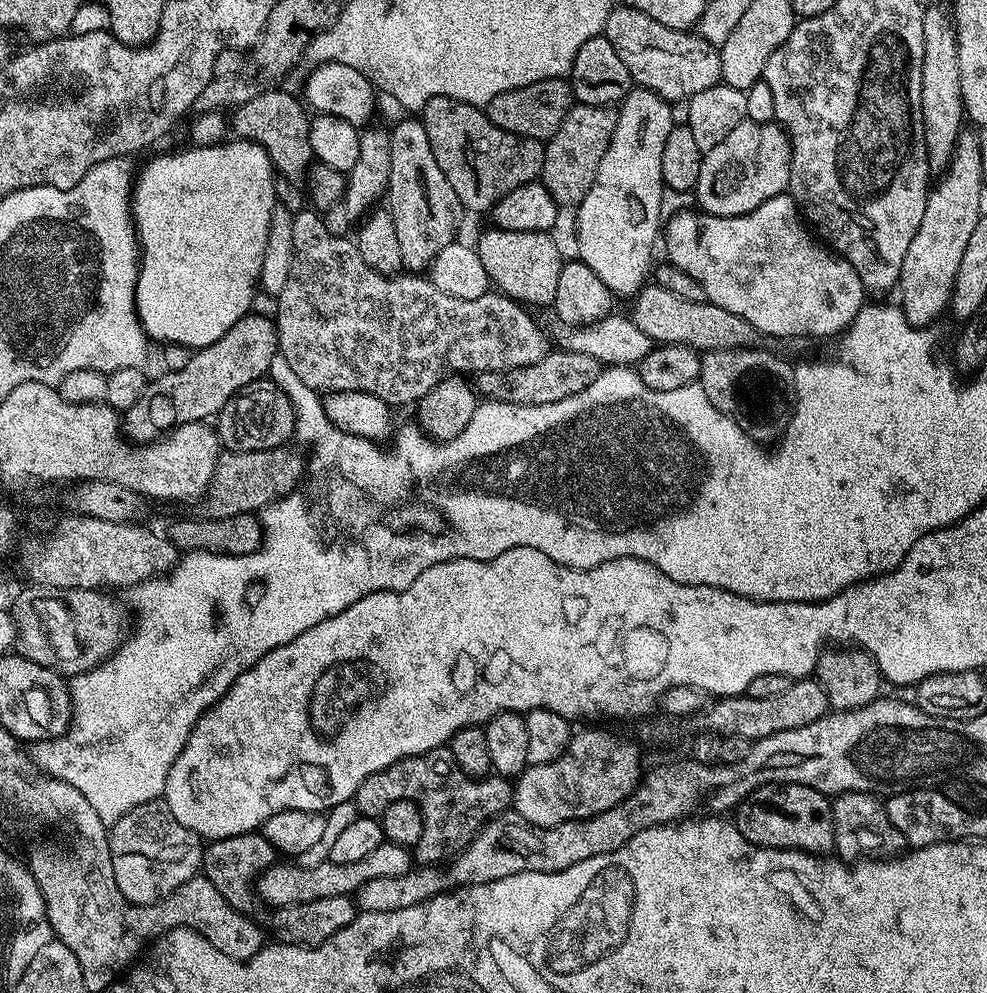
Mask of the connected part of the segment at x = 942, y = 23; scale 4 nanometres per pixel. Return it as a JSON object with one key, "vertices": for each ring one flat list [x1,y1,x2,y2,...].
{"vertices":[[928,4,922,17,922,126,926,138,928,171,943,173,954,154,956,139,959,138,965,123,964,103,962,102,962,78,958,74,958,42,956,25,952,23,952,13,940,4]]}

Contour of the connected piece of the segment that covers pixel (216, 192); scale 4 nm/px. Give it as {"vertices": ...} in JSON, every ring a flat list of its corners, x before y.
{"vertices":[[232,138,225,143,205,148,188,146,185,152,172,152,169,156,156,156,141,172,139,169,130,193,130,211,132,222,136,226,136,238,140,245,140,269,136,279,136,318,140,321,143,335,146,334,150,339,157,340,160,346,176,345,195,350,218,342,218,338,222,338,222,334,226,334,226,330,230,330,230,326,234,326,234,322,249,315,252,299,255,298,258,291,262,258,266,254,266,234,270,234,270,214,278,207,277,179,277,173,272,167,272,160,266,154,263,146,257,144,255,140,239,138]]}

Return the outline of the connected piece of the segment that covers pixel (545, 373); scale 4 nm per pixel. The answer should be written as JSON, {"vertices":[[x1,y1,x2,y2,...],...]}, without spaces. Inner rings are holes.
{"vertices":[[564,349,550,350,538,362,514,370,486,371,474,380,477,393,485,399,505,401,512,405,552,405,584,390,603,371,600,360,590,354,579,354]]}

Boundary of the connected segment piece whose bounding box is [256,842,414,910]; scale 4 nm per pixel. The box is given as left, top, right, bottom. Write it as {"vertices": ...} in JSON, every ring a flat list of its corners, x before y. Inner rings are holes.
{"vertices":[[380,844,374,854,361,858,359,862,342,862,336,864,326,860,318,866,305,867,296,862,277,862,256,880,256,894,261,901,269,904,269,909,285,908,302,902,318,902,318,898,338,898,339,896,352,896,366,882,372,878,394,878,413,871,413,853,409,849,389,844]]}

